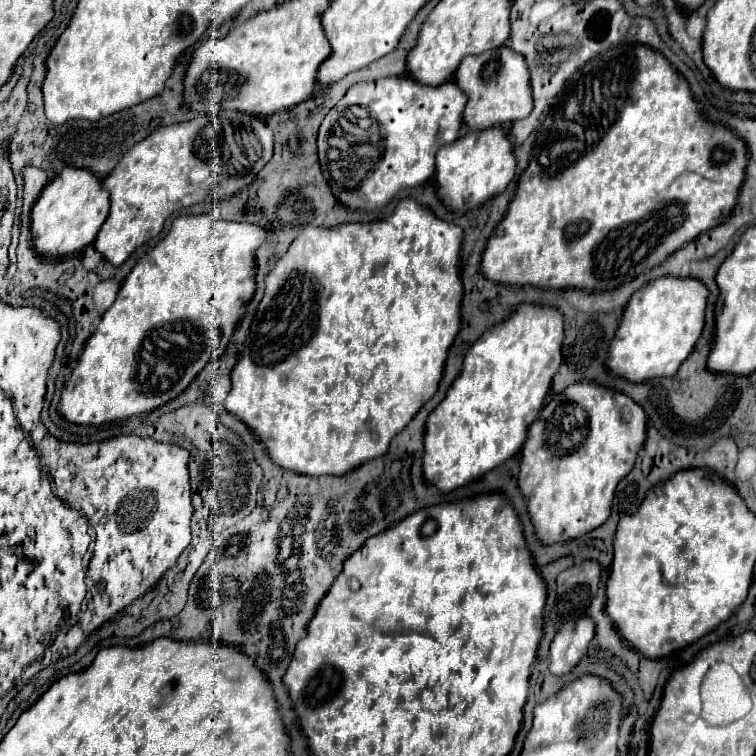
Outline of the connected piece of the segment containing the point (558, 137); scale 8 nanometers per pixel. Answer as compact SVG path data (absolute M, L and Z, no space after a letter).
M637 42L617 44L607 52L589 60L583 68L579 68L573 74L571 82L559 94L549 114L545 116L543 126L537 132L529 166L519 180L517 192L507 208L507 214L493 230L491 238L487 240L481 270L485 278L501 284L511 284L511 286L527 284L527 286L541 286L541 288L585 288L585 290L601 292L601 290L631 282L633 278L665 262L667 256L671 256L683 244L695 240L701 232L723 224L731 216L737 204L741 184L745 180L747 162L749 162L749 150L745 140L733 134L729 128L713 126L703 118L703 114L697 110L697 104L691 96L687 80L673 68L673 64L665 56L661 56L659 52L651 50L645 44L637 44Z

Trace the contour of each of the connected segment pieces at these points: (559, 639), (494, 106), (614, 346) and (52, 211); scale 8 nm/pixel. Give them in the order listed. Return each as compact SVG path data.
M589 616L565 622L551 642L551 664L553 674L569 672L585 654L595 636L595 622Z
M507 46L463 58L455 72L455 82L469 98L463 110L463 120L471 130L485 130L499 124L507 126L519 118L525 118L531 112L533 98L527 62L521 54Z
M663 276L637 290L629 300L619 330L609 346L607 366L611 374L631 382L643 382L655 376L675 376L701 338L707 298L707 286L695 278Z
M63 168L59 176L55 176L41 192L41 196L37 198L33 210L31 210L31 234L33 234L33 244L37 248L37 252L45 254L45 256L71 256L75 252L79 252L81 248L85 248L87 244L91 244L101 228L101 224L105 222L109 214L109 194L103 192L99 178L85 170L85 168Z

